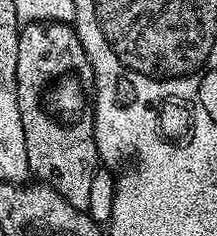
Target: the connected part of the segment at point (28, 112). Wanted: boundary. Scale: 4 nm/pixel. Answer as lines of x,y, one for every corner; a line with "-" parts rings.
49,21
20,28
17,107
21,107
21,127
25,127
29,167
40,182
51,184
65,203
84,211
90,210
93,177
101,167
95,142
95,111
79,78
86,78
90,72
85,47
81,47
81,39
70,24

